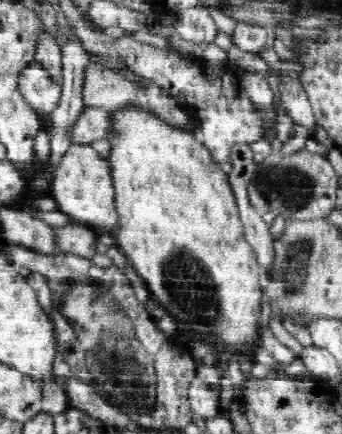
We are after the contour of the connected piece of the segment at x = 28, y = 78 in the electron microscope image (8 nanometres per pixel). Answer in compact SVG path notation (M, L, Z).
M37 60L18 73L17 88L23 98L35 109L46 113L61 105L62 86L62 79L57 79Z

